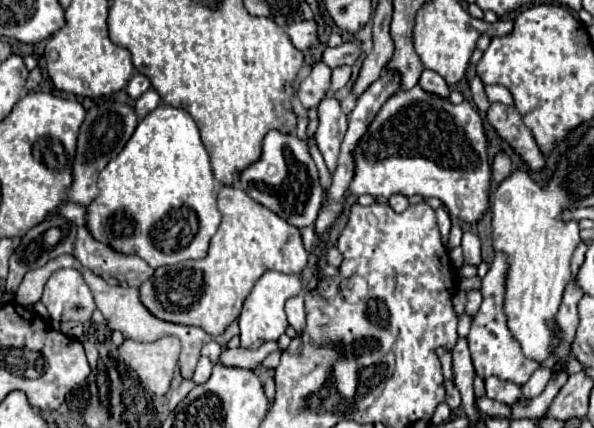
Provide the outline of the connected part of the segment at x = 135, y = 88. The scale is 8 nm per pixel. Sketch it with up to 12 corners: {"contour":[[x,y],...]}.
{"contour":[[134,74],[128,82],[130,98],[138,98],[150,88],[144,74]]}

